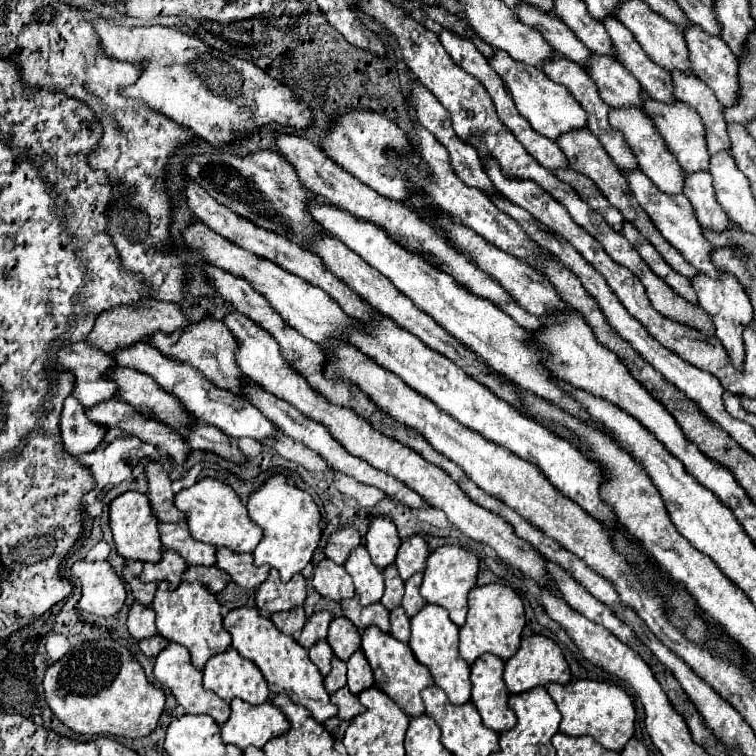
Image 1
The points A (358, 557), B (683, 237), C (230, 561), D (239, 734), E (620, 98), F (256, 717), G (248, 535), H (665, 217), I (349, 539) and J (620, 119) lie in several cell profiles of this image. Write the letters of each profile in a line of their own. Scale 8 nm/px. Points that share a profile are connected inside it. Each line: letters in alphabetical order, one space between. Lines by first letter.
A
B H
C
D F
E
G
I
J

